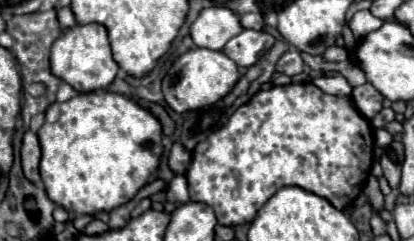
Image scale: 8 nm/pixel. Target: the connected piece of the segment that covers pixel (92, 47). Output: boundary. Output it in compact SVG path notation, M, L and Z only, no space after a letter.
M96 22L76 24L66 32L62 32L60 38L54 40L50 52L50 64L52 64L52 74L68 82L76 92L92 92L98 88L106 88L116 78L118 72L118 64L112 58L106 26Z

